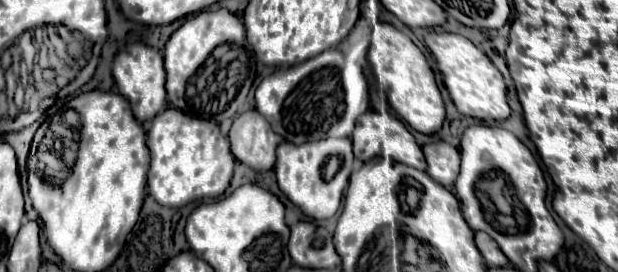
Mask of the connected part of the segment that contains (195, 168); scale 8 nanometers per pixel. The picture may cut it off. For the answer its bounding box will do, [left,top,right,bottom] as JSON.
[148,108,236,208]

